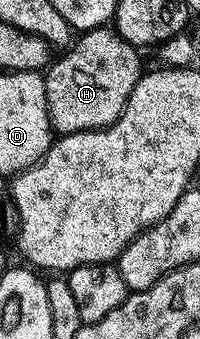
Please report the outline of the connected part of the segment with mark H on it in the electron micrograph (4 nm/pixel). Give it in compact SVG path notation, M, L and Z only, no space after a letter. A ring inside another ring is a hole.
M114 27L88 28L80 36L83 37L80 40L78 37L67 50L71 52L60 60L58 57L45 72L51 127L59 134L105 128L114 122L123 112L141 75L136 45L120 36Z

